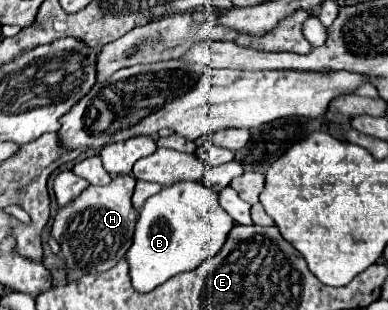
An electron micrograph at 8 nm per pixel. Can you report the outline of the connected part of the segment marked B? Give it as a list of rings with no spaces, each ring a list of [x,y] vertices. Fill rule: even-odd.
[[[178,181],[164,187],[140,209],[134,241],[126,253],[134,289],[148,293],[170,277],[192,271],[222,249],[232,225],[232,217],[218,205],[218,195],[202,181]]]

